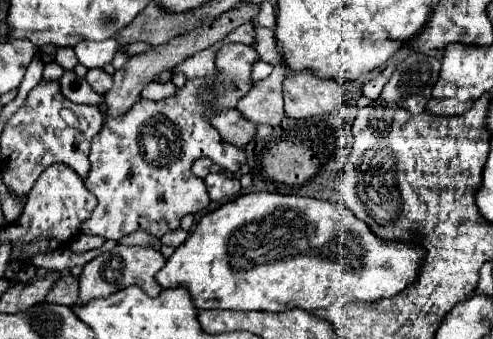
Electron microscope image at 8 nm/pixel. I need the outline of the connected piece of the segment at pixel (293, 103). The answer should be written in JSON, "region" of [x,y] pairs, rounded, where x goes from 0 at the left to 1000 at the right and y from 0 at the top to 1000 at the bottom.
{"region":[[[633,206],[588,212],[576,236],[576,307],[588,348],[669,336],[690,301],[682,236],[653,236]]]}

